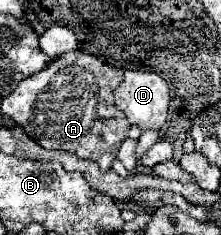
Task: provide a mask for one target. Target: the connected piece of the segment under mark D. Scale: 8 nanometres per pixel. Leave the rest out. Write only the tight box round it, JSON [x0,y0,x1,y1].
[114,70,168,130]

